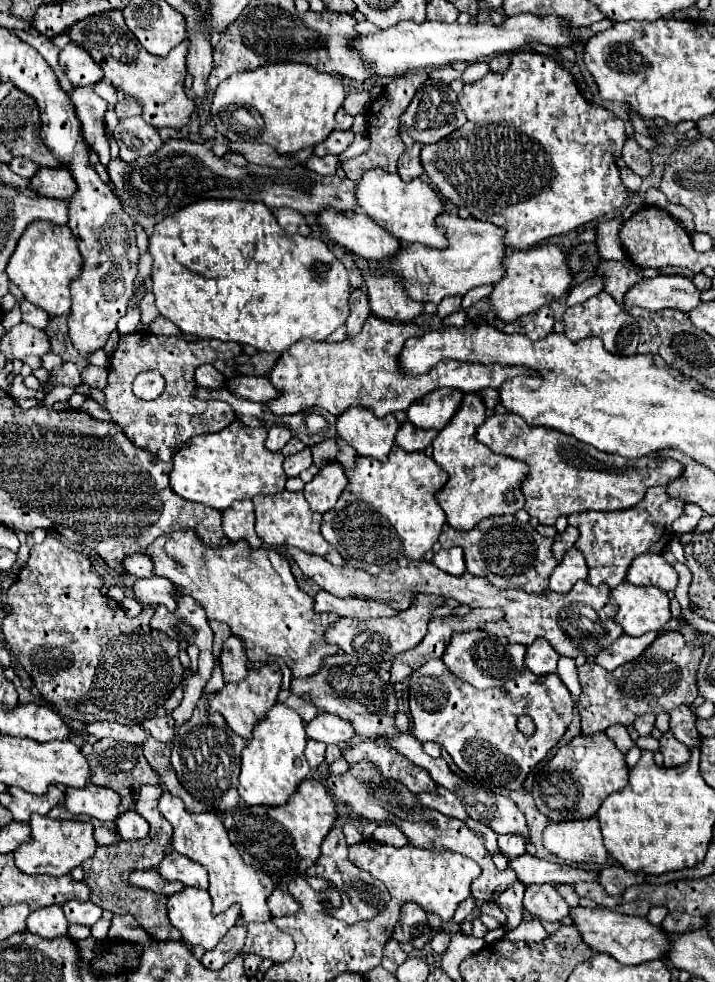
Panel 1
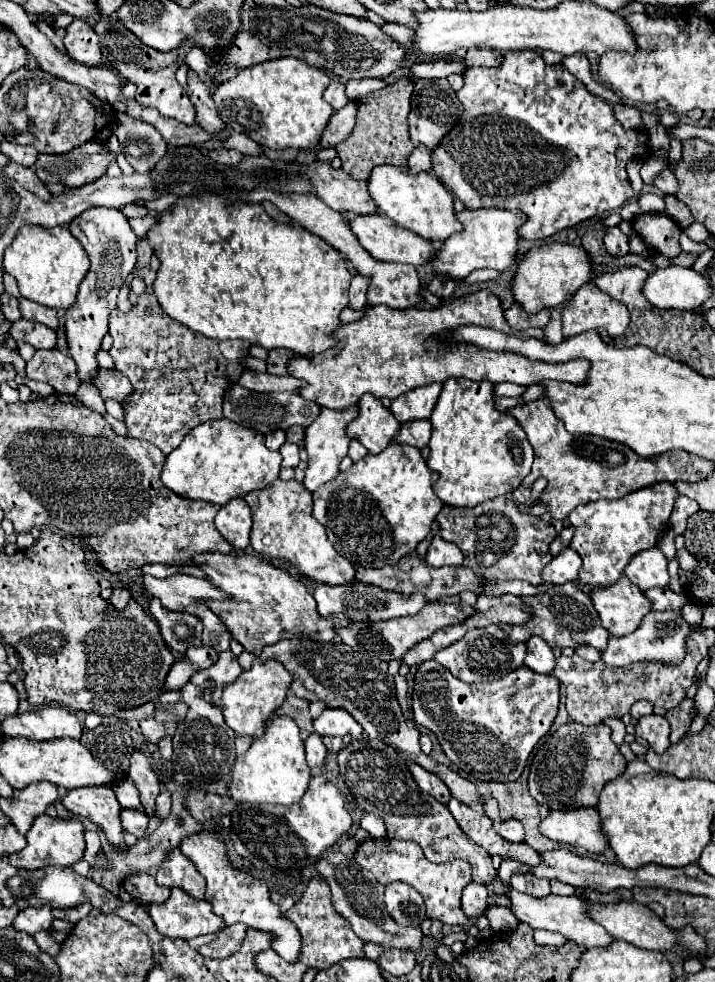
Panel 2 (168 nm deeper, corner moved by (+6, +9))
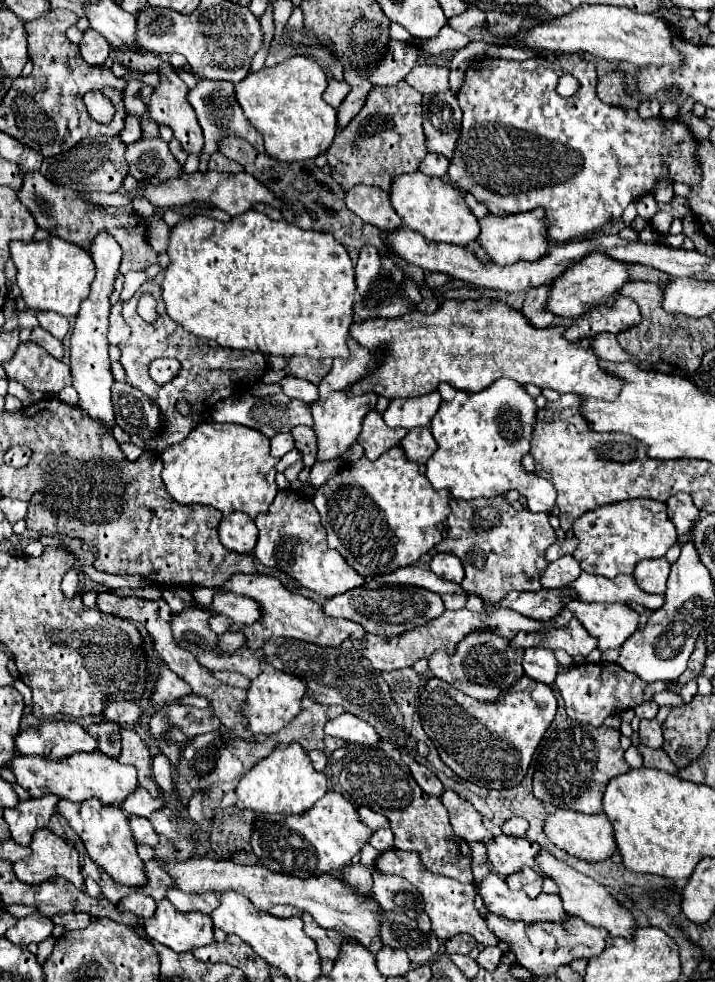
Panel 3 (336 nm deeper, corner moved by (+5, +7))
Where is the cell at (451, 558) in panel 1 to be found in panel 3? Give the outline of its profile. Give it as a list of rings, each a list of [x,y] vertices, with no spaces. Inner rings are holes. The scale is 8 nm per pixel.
[[[437,553],[431,559],[431,565],[429,567],[441,579],[447,579],[447,581],[453,581],[453,583],[461,583],[463,581],[463,565],[459,563],[459,559],[455,555]]]

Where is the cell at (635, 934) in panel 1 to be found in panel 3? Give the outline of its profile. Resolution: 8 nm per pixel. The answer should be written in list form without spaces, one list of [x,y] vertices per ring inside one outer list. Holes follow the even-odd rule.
[[[489,873],[479,883],[475,883],[477,893],[483,897],[489,913],[501,915],[511,921],[537,923],[537,921],[563,921],[565,911],[559,903],[559,895],[541,893],[531,899],[523,891],[511,891],[503,877]]]

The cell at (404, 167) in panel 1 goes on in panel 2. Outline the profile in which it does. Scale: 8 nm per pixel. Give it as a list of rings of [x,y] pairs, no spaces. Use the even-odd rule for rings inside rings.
[[[416,145],[408,157],[408,169],[414,173],[420,173],[420,171],[428,171],[430,167],[432,167],[430,165],[430,149],[426,149],[424,145]]]

